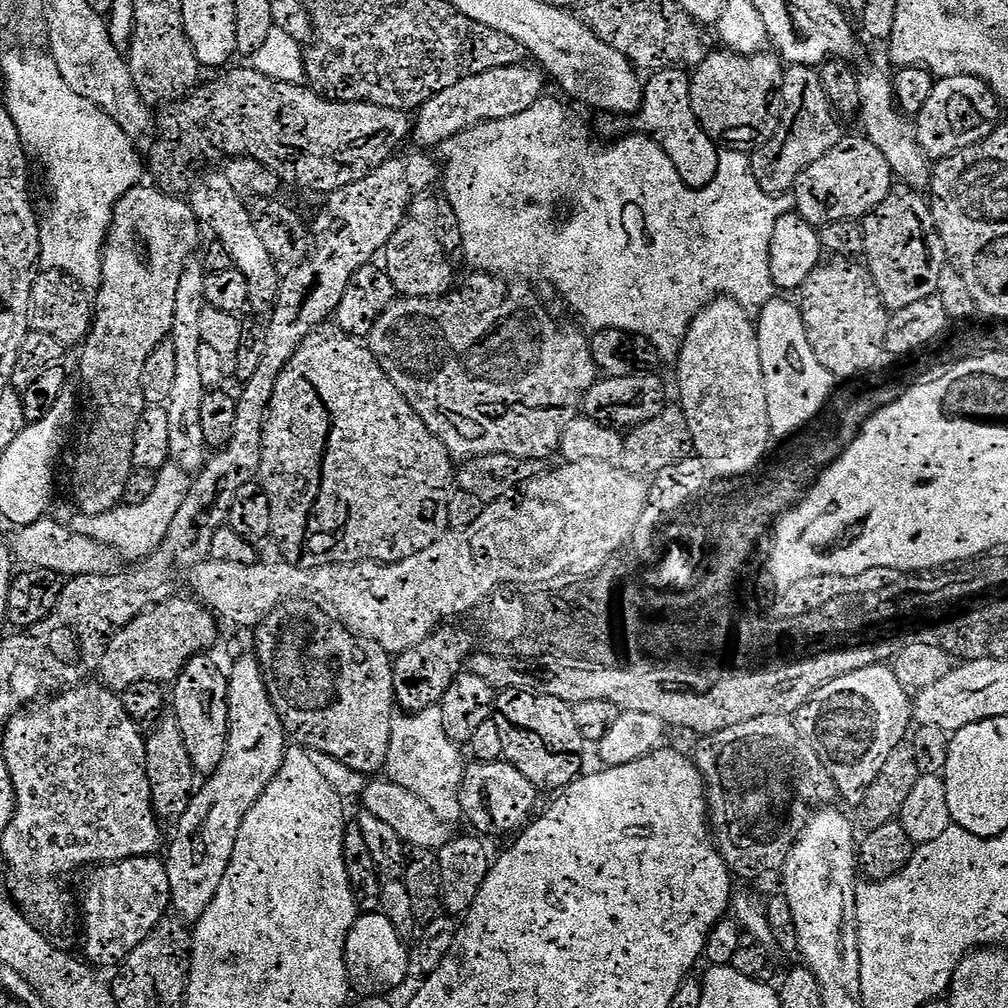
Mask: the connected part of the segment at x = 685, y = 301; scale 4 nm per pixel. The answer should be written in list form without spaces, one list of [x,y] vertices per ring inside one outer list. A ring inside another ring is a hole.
[[[541,98],[528,110],[523,110],[522,114],[474,125],[473,128],[458,133],[456,137],[450,138],[438,148],[441,156],[439,159],[442,161],[442,192],[458,214],[464,242],[462,256],[473,264],[476,272],[486,272],[501,278],[536,276],[535,278],[548,281],[557,289],[562,300],[565,300],[574,311],[580,312],[581,318],[585,320],[583,323],[589,329],[609,328],[633,332],[635,336],[645,336],[665,361],[675,361],[679,357],[680,348],[684,345],[684,339],[694,318],[712,301],[719,300],[721,296],[731,296],[744,308],[759,310],[777,295],[778,289],[771,276],[771,239],[774,238],[775,223],[783,215],[788,214],[790,208],[789,205],[783,204],[785,202],[783,199],[762,190],[756,177],[753,157],[749,153],[739,152],[733,148],[723,149],[720,153],[720,172],[712,184],[702,189],[694,189],[682,180],[674,162],[660,146],[645,135],[629,134],[630,136],[625,140],[620,138],[609,143],[612,144],[609,148],[596,148],[595,142],[592,141],[592,132],[584,125],[583,118],[578,113],[571,112],[563,104],[565,101],[560,100]],[[564,180],[584,180],[584,193],[579,196],[572,217],[564,225],[560,225],[560,203],[564,200]]]

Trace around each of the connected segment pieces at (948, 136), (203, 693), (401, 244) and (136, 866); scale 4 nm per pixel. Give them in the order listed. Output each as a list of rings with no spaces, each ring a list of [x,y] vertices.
[[[968,75],[941,77],[916,117],[916,137],[929,159],[941,160],[984,141],[1001,121],[1000,111],[984,80]]]
[[[211,655],[191,658],[181,675],[173,683],[174,719],[182,730],[186,750],[197,775],[209,776],[216,772],[228,749],[229,732],[229,684],[227,673],[214,664]]]
[[[409,218],[397,228],[394,238],[384,247],[382,253],[386,271],[397,293],[405,296],[446,296],[453,291],[452,264],[449,253],[438,242],[431,223]]]
[[[156,854],[135,856],[129,860],[119,860],[116,864],[93,867],[87,876],[88,885],[84,888],[84,912],[82,911],[82,940],[84,936],[85,952],[83,955],[87,963],[93,966],[99,966],[101,969],[102,967],[115,969],[151,934],[160,920],[169,915],[172,895],[168,865]]]

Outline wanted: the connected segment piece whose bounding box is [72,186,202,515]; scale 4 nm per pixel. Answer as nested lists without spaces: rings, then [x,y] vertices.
[[[144,187],[132,188],[116,203],[112,227],[104,241],[104,280],[94,296],[92,331],[79,349],[80,380],[92,399],[92,433],[85,438],[72,464],[72,496],[76,499],[76,508],[85,515],[106,514],[122,504],[123,491],[133,470],[135,430],[146,409],[142,370],[146,366],[146,358],[150,358],[156,347],[171,337],[174,302],[178,302],[178,282],[193,259],[192,251],[202,233],[202,225],[187,199],[179,200],[172,196],[176,194],[169,194],[159,187]]]

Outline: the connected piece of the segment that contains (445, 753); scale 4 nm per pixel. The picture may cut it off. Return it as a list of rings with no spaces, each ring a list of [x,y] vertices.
[[[440,706],[397,715],[392,722],[387,779],[410,790],[410,794],[418,794],[418,798],[422,798],[422,802],[438,814],[438,818],[450,826],[456,826],[465,815],[460,801],[460,787],[464,781],[466,759],[460,750],[461,745],[452,741],[443,728],[443,710]]]

